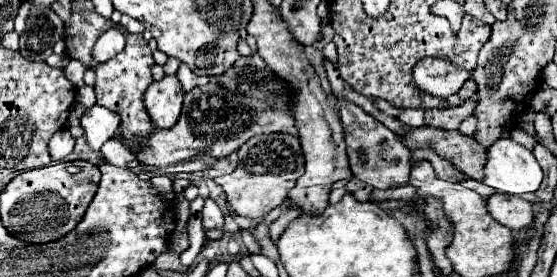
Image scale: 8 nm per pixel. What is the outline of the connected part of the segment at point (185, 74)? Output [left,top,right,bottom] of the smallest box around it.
[177,65,209,91]

